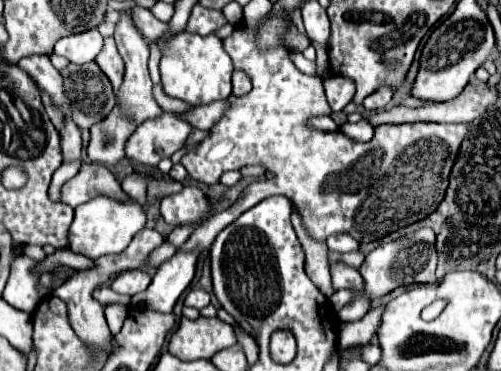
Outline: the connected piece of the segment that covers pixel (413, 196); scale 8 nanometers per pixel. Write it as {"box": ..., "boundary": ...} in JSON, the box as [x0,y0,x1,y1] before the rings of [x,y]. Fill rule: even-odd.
{"box":[179,28,467,252],"boundary":[[[257,28],[247,30],[247,32],[235,30],[227,40],[223,40],[225,52],[231,56],[235,70],[243,70],[249,76],[253,84],[253,98],[229,96],[231,108],[215,124],[215,128],[211,130],[211,136],[205,138],[193,152],[183,156],[181,164],[185,166],[185,170],[189,172],[193,180],[206,184],[219,183],[221,175],[227,170],[239,170],[245,164],[259,164],[259,162],[267,170],[271,170],[275,178],[255,180],[253,184],[249,184],[247,192],[243,192],[243,198],[239,198],[229,210],[213,214],[205,224],[201,224],[201,228],[197,228],[189,236],[189,240],[179,250],[183,252],[209,250],[215,236],[227,224],[235,222],[245,210],[253,208],[255,204],[259,204],[261,200],[273,194],[283,194],[297,206],[305,228],[317,240],[325,240],[329,234],[335,234],[335,232],[347,232],[357,242],[373,242],[373,240],[383,238],[385,234],[391,234],[407,224],[413,224],[425,218],[429,212],[437,208],[437,204],[445,196],[449,172],[457,156],[457,150],[467,134],[467,124],[435,124],[435,122],[383,124],[375,128],[373,140],[365,144],[355,144],[353,140],[345,138],[341,132],[309,130],[307,118],[332,113],[326,100],[321,78],[299,72],[289,60],[289,52],[285,48],[277,48],[271,52],[259,52],[255,44],[255,34],[257,34]],[[277,80],[285,80],[285,88]]]}

